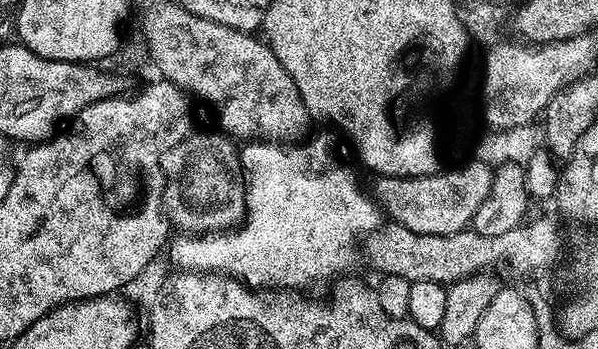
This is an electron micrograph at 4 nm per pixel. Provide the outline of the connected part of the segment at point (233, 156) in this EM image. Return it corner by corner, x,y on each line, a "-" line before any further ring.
194,131
189,138
172,145
165,152
161,166
165,171
163,208
166,218
174,230
185,235
212,235
240,226
245,216
245,174
241,168
241,155
234,138
224,132
200,133

